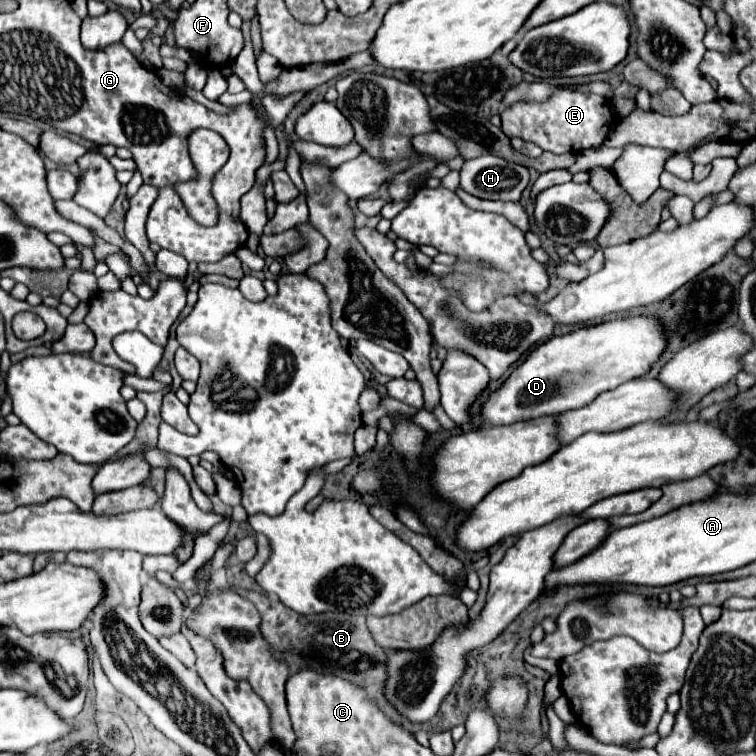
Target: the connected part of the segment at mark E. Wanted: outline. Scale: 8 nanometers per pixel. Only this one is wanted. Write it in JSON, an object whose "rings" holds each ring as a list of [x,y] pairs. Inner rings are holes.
{"rings":[[[557,85],[553,93],[543,103],[525,103],[509,105],[501,109],[501,131],[507,137],[521,137],[525,141],[537,143],[543,151],[551,153],[579,153],[591,147],[599,147],[611,125],[615,123],[611,115],[611,105],[605,97],[597,97],[595,93],[583,93],[575,85]]]}

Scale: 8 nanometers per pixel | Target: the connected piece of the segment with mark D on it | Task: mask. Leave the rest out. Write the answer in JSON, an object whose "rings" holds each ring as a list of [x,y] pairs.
{"rings":[[[629,317],[551,337],[533,349],[503,385],[489,395],[479,411],[481,421],[511,425],[525,421],[525,415],[559,415],[587,405],[599,393],[647,373],[665,349],[665,335],[661,331],[663,327],[657,325],[657,319]]]}

